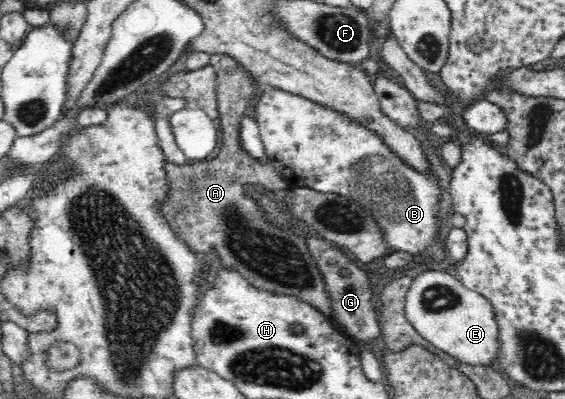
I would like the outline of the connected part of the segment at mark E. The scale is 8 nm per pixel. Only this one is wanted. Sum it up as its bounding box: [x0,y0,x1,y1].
[404,270,498,365]

